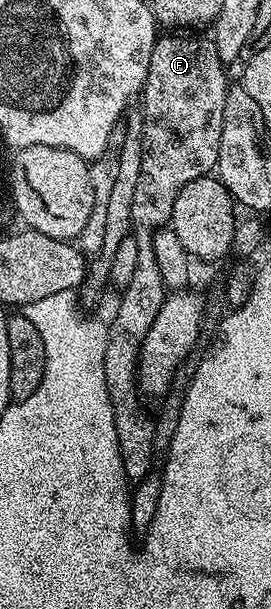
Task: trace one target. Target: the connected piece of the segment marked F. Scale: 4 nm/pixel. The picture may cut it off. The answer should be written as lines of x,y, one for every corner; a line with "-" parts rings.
192,34
157,35
156,44
152,47
148,73
144,83
142,101
142,119
144,136
142,142
142,166
138,174
138,186
134,186
134,202
132,203
132,227
134,239
138,246
138,262
134,265
134,274
130,282
119,293
120,305
116,308
112,320
108,324
108,341
106,342
106,394
110,394
110,406
114,414
114,430
118,434
118,454
122,458
122,470
128,475
129,481
139,482
153,471
154,453
154,420
144,413
145,401
140,394
140,386
136,382
136,367
140,364
140,348
144,344
150,326
154,326
154,318
158,310
162,310
166,289
162,282
162,273
158,271
158,261
154,259
152,236
158,229
165,227
172,219
174,202
178,202
178,194
194,178
209,175
218,162
218,150
222,142
222,110
226,110
226,94
230,87
229,69
218,54
214,42
207,35
188,36

